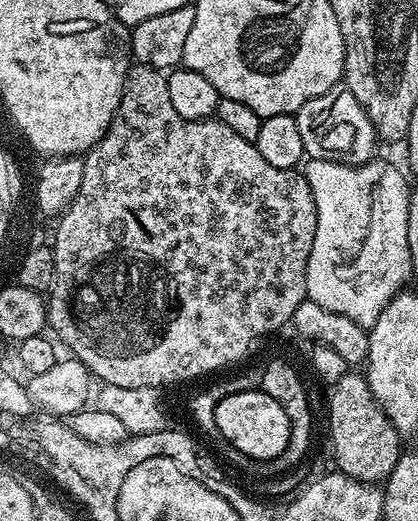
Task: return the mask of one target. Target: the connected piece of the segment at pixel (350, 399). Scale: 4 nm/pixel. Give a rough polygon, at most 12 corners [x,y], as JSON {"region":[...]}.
{"region":[[366,377],[331,387],[338,473],[382,484],[401,453],[398,428]]}

